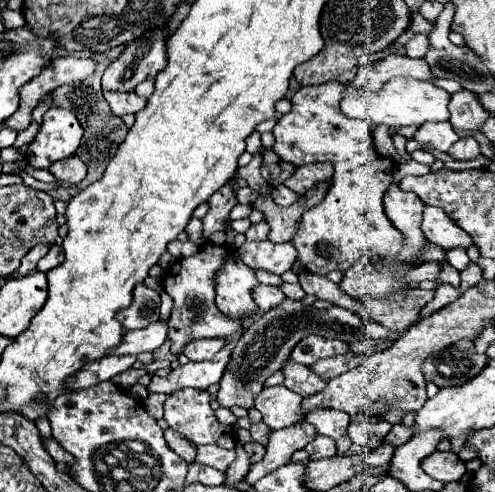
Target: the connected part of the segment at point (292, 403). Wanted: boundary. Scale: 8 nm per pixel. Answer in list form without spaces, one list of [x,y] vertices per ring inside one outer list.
[[[285,385],[265,387],[255,399],[255,409],[261,411],[263,423],[271,431],[277,431],[295,425],[303,419],[303,413],[299,413],[301,401],[303,397],[289,391]]]

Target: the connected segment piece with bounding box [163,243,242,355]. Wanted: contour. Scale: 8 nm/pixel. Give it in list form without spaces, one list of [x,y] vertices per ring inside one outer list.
[[[205,243],[197,255],[177,259],[165,279],[163,287],[165,291],[173,297],[173,313],[169,317],[169,339],[171,339],[171,351],[177,355],[181,353],[183,345],[191,339],[203,339],[203,337],[229,337],[233,335],[242,325],[241,319],[231,319],[223,313],[217,311],[215,307],[215,273],[225,265],[229,259],[231,249],[227,245],[215,245],[215,243]]]

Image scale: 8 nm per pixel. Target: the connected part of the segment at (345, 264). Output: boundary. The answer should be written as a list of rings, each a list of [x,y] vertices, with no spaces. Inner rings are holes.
[[[339,81],[301,87],[291,99],[291,111],[285,113],[273,129],[273,151],[283,161],[291,161],[295,165],[331,161],[335,165],[333,183],[327,197],[303,213],[301,227],[293,237],[299,263],[315,275],[345,271],[361,257],[371,257],[375,263],[387,263],[397,259],[403,249],[403,233],[393,227],[383,211],[383,195],[391,185],[393,161],[375,151],[372,123],[343,117],[339,109],[341,97],[343,83]]]

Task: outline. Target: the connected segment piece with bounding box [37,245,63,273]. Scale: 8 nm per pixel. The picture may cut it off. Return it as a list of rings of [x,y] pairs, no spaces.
[[[51,245],[49,253],[39,261],[37,269],[39,269],[39,271],[43,271],[43,273],[47,273],[49,269],[57,267],[61,261],[63,261],[63,249],[61,249],[61,245]]]

